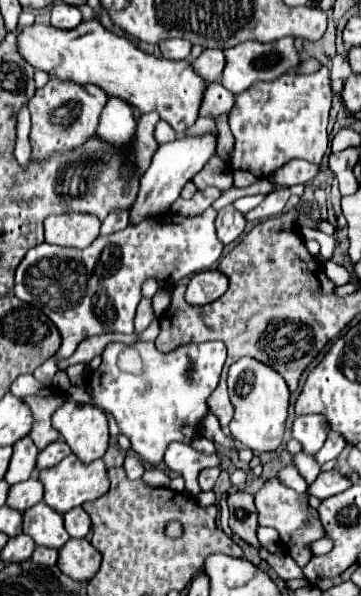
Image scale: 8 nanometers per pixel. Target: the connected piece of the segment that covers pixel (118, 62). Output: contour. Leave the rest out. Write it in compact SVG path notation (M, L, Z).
M97 20L83 22L73 30L59 30L43 24L17 26L17 46L19 54L35 70L43 70L59 80L95 84L109 96L125 98L139 110L153 110L177 134L183 134L197 120L205 80L193 72L191 64L187 60L171 62L145 54L127 38L105 30Z

